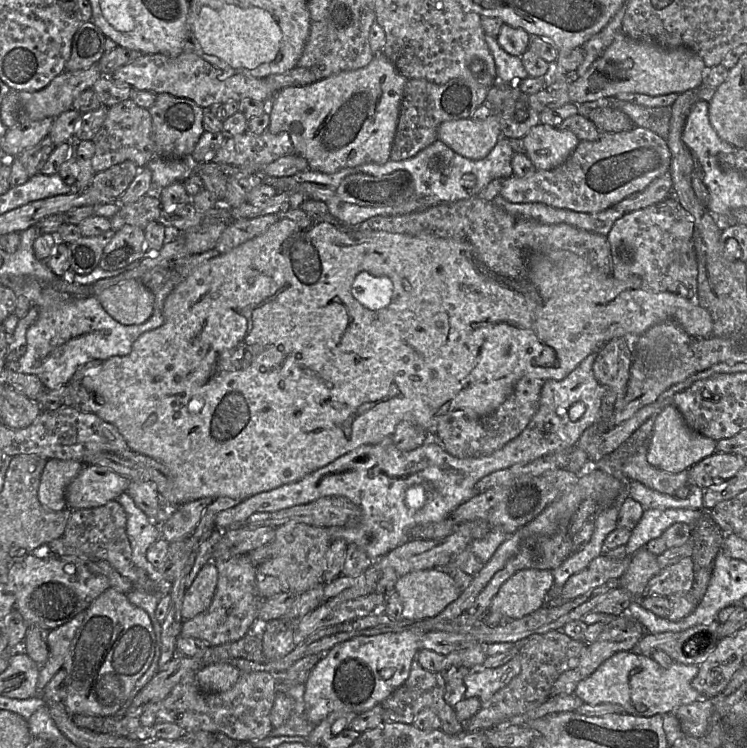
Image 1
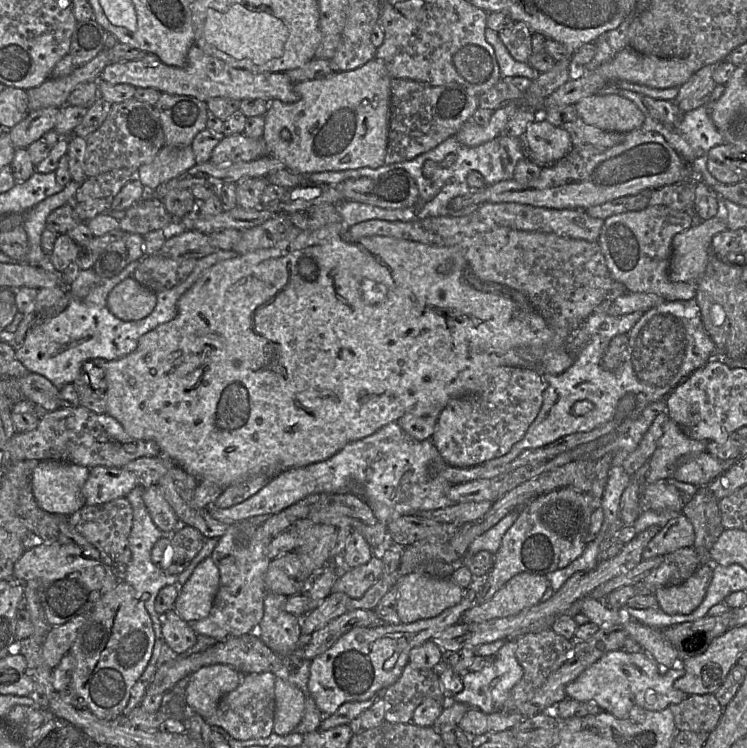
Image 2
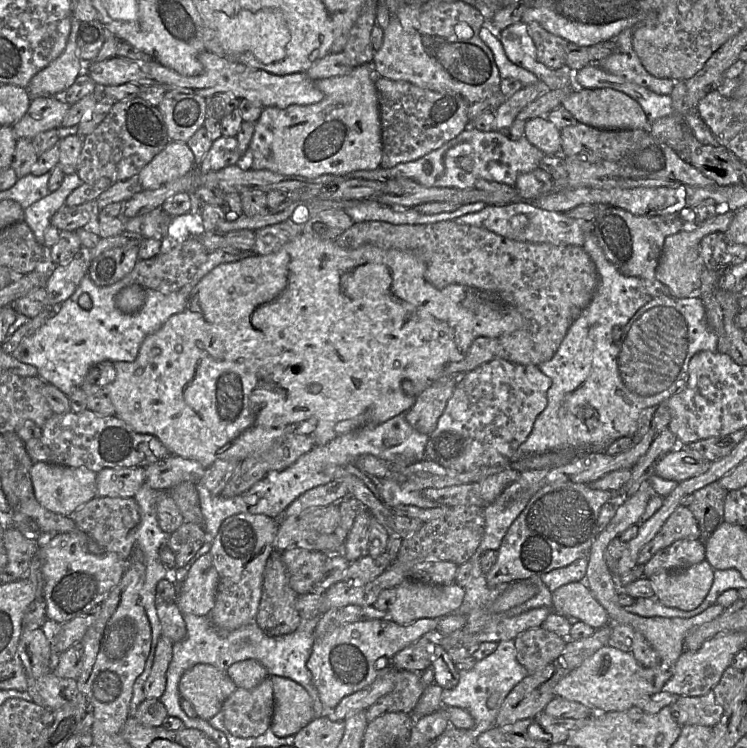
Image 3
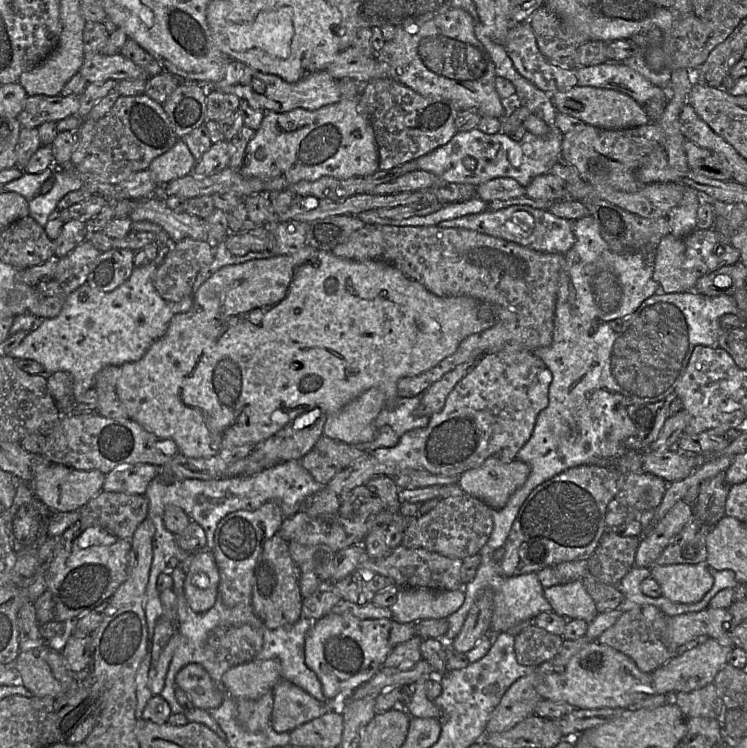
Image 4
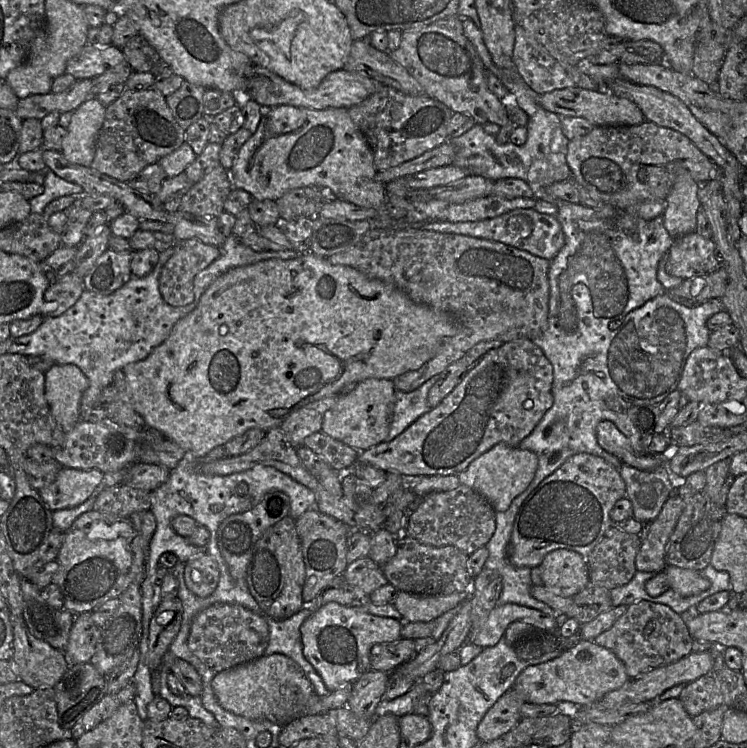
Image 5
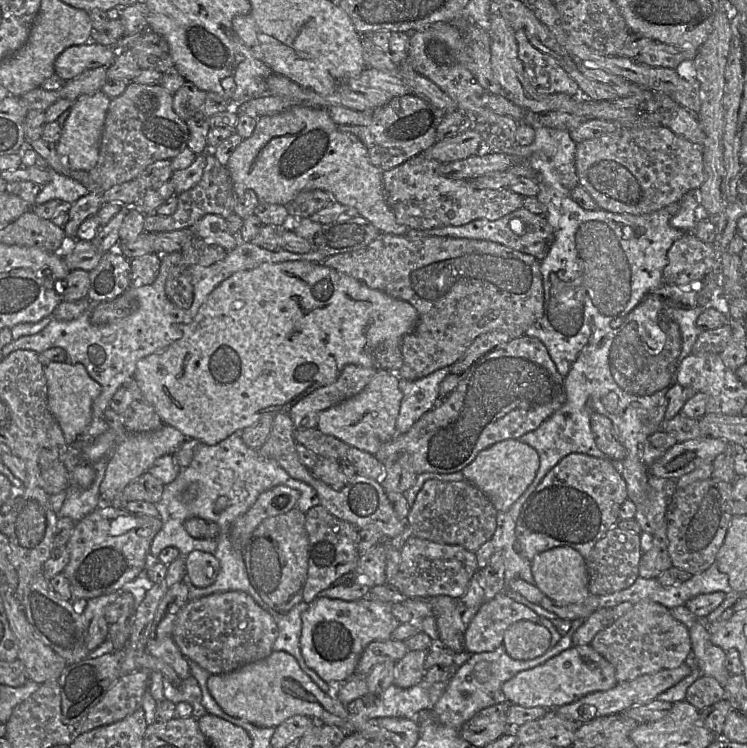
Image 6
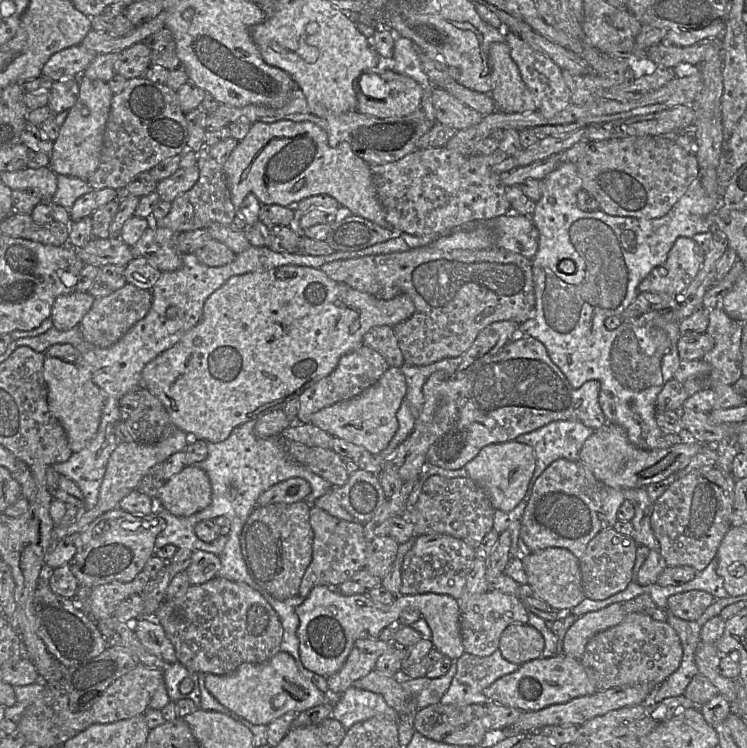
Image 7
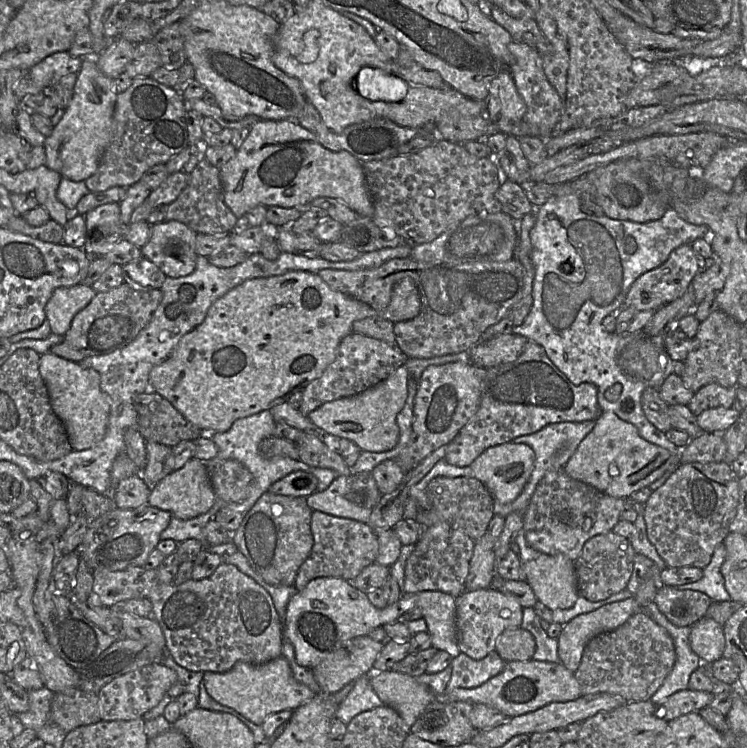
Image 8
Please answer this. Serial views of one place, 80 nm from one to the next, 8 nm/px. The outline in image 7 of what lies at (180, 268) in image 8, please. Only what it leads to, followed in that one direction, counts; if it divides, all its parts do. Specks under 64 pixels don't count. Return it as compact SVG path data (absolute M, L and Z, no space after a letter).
M151 223L131 252L134 258L144 257L161 272L176 271L182 266L181 253L176 248L177 234Z

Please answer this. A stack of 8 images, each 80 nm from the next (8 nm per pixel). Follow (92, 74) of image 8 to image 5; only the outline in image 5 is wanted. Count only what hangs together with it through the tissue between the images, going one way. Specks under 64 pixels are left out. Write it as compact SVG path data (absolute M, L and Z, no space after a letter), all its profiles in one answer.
M96 96L90 97L73 111L61 148L61 154L70 163L90 167L105 112L106 107Z

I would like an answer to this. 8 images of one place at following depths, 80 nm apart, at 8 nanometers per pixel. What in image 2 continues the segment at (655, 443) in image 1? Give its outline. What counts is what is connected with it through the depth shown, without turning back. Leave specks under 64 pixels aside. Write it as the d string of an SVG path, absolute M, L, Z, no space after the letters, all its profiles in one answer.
M670 418L663 425L663 434L656 449L648 460L648 473L645 483L654 483L660 479L673 478L679 462L688 457L706 451L707 442L689 438Z

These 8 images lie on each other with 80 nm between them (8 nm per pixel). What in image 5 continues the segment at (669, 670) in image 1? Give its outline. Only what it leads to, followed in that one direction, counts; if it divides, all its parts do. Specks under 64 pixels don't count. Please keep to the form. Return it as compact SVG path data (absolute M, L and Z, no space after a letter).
M581 640L558 657L527 667L516 678L511 689L526 703L578 707L588 705L620 688L627 680L629 677L624 663L612 651L594 641Z

